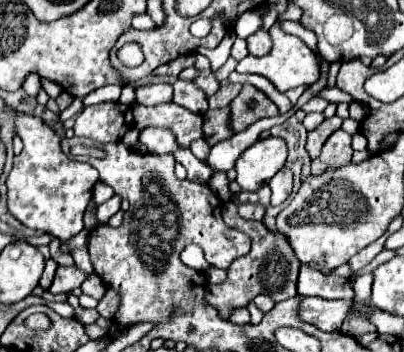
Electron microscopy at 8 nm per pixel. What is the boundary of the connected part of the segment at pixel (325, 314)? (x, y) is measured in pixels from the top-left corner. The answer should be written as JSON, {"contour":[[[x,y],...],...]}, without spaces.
{"contour":[[[300,294],[298,298],[300,298],[300,304],[298,304],[300,320],[314,324],[324,332],[340,330],[346,318],[346,312],[352,306],[352,300],[324,300],[324,298],[308,298]]]}

